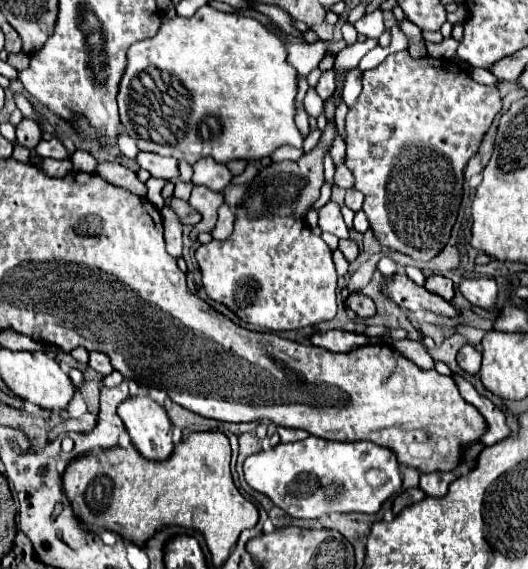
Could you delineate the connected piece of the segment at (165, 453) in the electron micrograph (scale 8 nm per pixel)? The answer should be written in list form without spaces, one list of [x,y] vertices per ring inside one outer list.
[[[129,397],[127,401],[123,401],[119,405],[119,417],[125,423],[125,429],[131,437],[131,443],[135,445],[135,449],[151,461],[163,461],[173,453],[173,439],[171,439],[171,421],[167,411],[155,403],[151,397]]]

